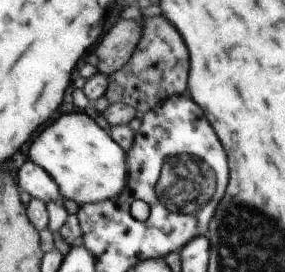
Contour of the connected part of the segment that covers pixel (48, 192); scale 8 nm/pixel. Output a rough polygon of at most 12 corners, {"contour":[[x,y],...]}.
{"contour":[[30,160],[18,170],[18,184],[46,204],[62,198],[49,171]]}

